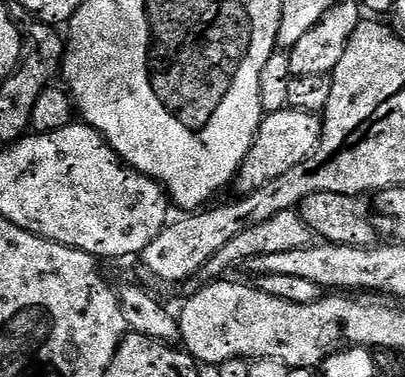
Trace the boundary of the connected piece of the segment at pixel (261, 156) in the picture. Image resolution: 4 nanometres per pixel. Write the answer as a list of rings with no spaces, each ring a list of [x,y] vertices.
[[[283,109],[269,112],[263,118],[254,144],[248,149],[248,157],[244,157],[242,167],[236,176],[237,194],[245,197],[256,189],[268,185],[268,181],[276,181],[276,177],[284,177],[288,169],[296,169],[318,147],[322,136],[322,119],[307,111]]]

